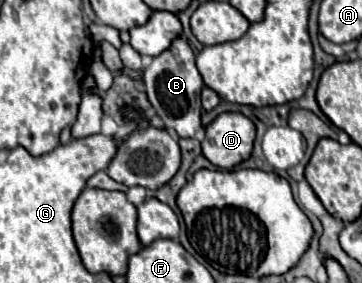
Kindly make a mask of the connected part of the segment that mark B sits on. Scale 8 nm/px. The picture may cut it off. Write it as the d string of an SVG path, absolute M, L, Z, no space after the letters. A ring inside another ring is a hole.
M184 39L174 41L166 53L154 57L144 73L144 83L148 91L148 101L156 115L162 119L164 127L174 131L178 137L194 137L200 129L200 91L204 87L202 77L194 63L194 51Z

